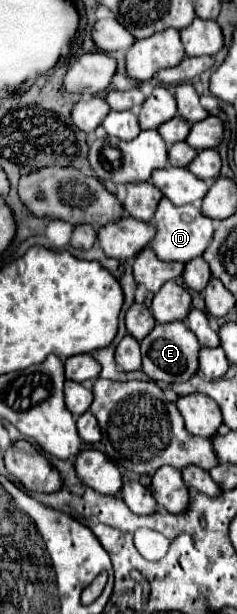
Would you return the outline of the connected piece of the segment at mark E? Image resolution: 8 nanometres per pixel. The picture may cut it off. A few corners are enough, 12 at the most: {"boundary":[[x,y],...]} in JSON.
{"boundary":[[183,321],[155,325],[141,341],[143,373],[185,383],[201,345]]}

